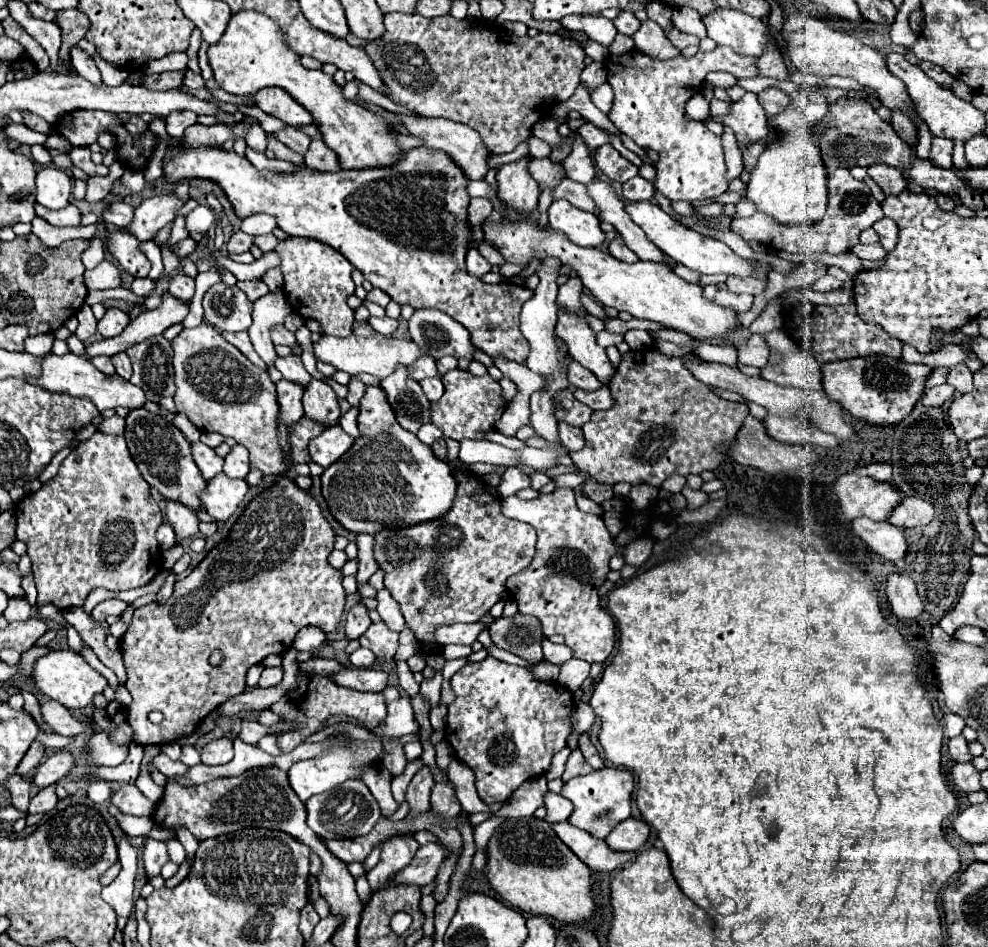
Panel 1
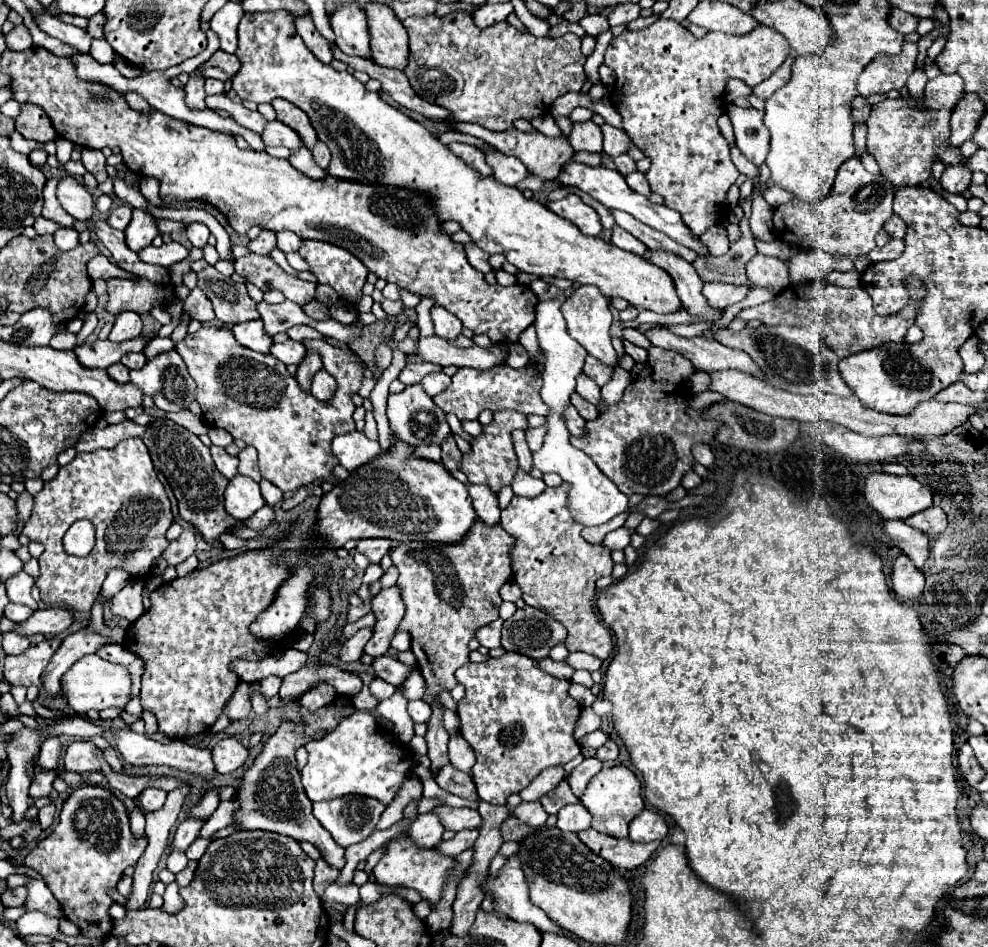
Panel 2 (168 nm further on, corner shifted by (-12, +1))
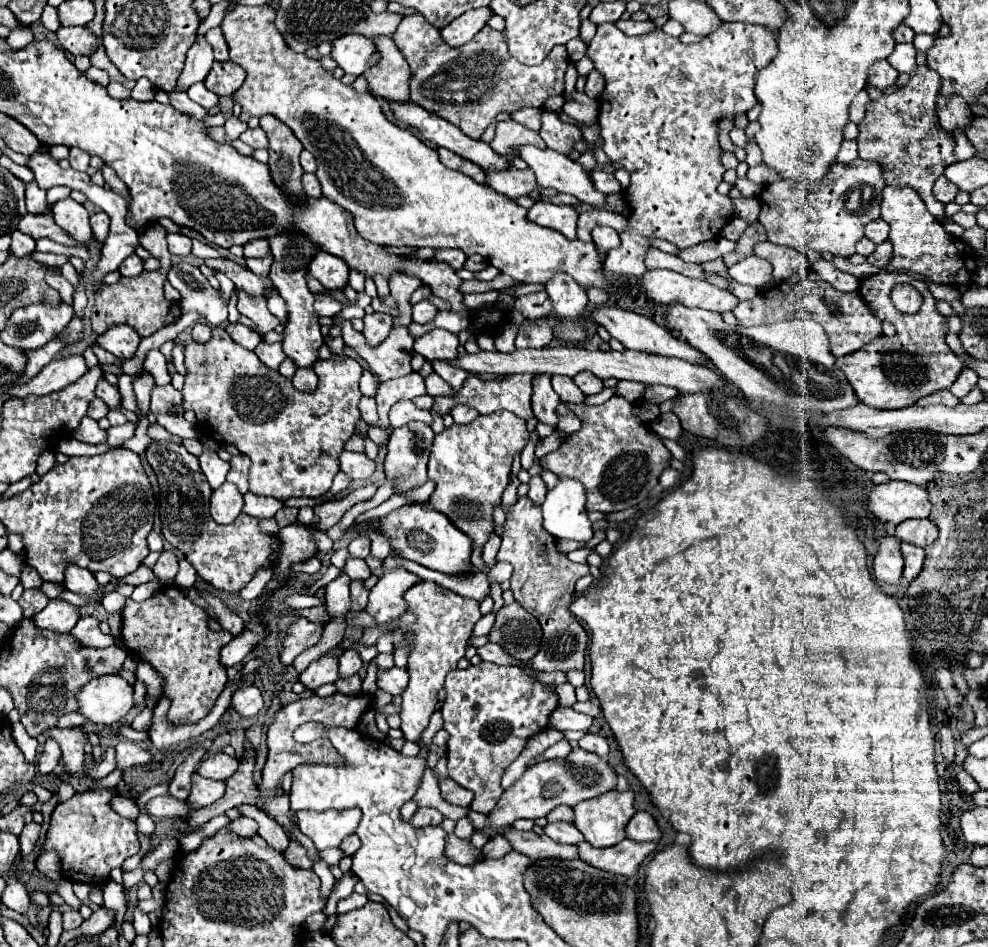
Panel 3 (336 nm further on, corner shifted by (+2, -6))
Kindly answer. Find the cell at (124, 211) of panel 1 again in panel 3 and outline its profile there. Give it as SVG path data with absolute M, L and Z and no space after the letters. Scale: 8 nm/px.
M94 213L92 217L90 217L90 225L92 225L92 233L94 233L94 237L100 241L100 243L104 243L106 241L106 233L108 233L108 229L110 229L110 217L106 215L106 213Z

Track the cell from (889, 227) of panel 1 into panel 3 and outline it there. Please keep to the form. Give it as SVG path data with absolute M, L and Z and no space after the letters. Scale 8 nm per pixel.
M876 219L876 221L870 221L866 225L866 237L870 241L874 241L876 245L888 239L888 231L890 231L890 225L884 219Z

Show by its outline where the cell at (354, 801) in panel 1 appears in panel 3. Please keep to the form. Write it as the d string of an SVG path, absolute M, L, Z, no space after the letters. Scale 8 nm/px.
M328 809L328 811L298 811L300 831L314 841L322 851L328 847L340 847L344 837L352 835L362 819L360 809Z

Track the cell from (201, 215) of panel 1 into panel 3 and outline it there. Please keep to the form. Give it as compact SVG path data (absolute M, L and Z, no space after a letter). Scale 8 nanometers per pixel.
M168 233L168 249L174 255L188 255L192 251L192 241L190 237L182 235L182 233Z

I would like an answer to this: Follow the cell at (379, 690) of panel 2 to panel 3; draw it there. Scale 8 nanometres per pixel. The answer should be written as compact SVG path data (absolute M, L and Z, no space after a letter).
M374 661L370 663L370 667L368 667L368 675L366 675L366 679L362 681L362 695L368 695L368 697L372 697L374 693L376 693L376 671L378 671L378 667L374 665Z

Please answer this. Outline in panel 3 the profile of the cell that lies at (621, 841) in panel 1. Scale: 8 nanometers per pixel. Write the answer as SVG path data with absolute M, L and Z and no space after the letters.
M638 811L626 825L626 837L632 841L658 841L660 831L650 813Z

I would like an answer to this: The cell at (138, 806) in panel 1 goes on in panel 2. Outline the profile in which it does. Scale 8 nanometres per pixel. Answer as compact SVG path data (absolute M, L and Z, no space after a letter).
M148 788L148 790L144 790L136 798L136 802L140 802L140 806L142 806L144 812L154 812L154 810L160 810L164 806L166 792L164 790L158 790L158 788Z

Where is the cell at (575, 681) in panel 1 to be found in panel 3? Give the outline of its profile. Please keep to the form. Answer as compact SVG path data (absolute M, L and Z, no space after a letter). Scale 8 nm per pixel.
M562 683L556 687L556 693L558 693L558 699L560 699L560 705L562 707L570 707L576 703L576 695L574 695L574 685L570 683Z

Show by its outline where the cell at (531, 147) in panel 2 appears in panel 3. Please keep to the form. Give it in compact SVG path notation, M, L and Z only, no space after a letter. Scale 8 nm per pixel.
M512 119L496 125L496 137L490 141L490 147L496 153L502 153L502 157L514 159L518 155L518 147L524 147L524 145L536 145L540 149L546 149L546 143L536 131L530 131Z

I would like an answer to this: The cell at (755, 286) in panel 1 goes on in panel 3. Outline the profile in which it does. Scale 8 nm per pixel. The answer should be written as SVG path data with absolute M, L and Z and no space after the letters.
M752 255L752 257L746 257L744 261L732 265L728 269L728 275L738 283L762 287L762 285L772 281L772 265L766 259Z

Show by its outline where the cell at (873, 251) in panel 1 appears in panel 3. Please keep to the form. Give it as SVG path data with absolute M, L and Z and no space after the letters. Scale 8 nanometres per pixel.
M884 241L884 243L876 245L876 251L866 257L866 261L870 265L876 265L878 269L884 269L890 259L892 259L892 243L890 241Z

